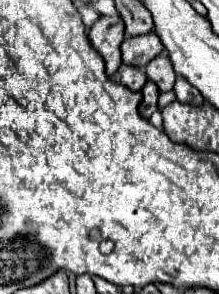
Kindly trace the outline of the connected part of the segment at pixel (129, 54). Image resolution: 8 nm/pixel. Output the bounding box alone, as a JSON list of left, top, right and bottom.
[121,32,163,68]

